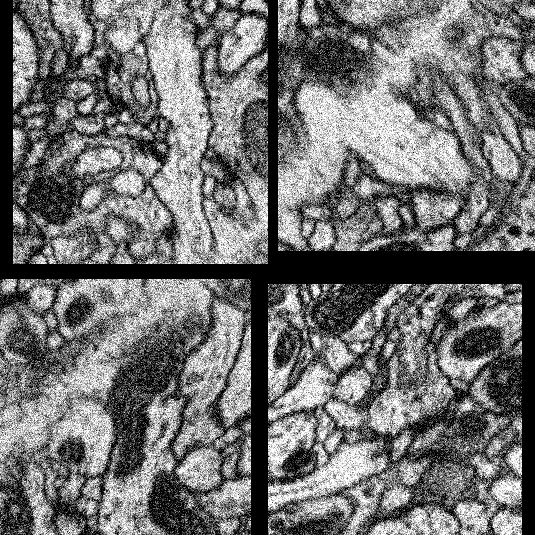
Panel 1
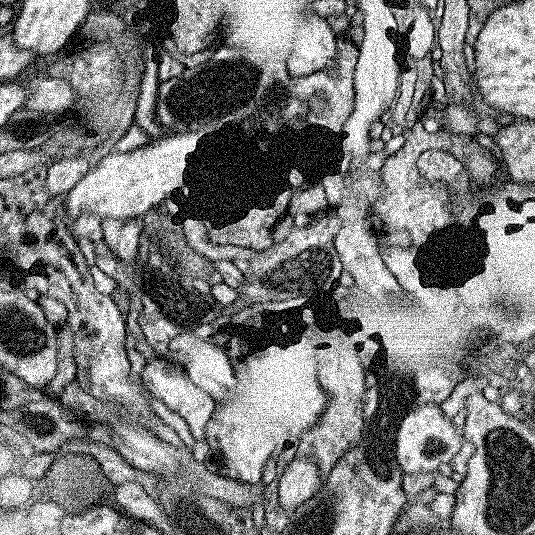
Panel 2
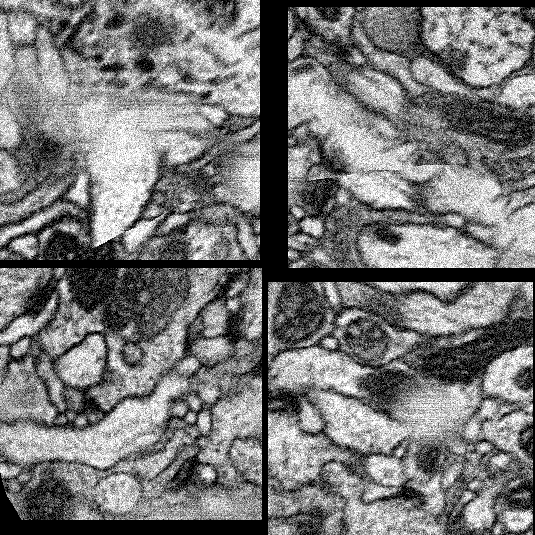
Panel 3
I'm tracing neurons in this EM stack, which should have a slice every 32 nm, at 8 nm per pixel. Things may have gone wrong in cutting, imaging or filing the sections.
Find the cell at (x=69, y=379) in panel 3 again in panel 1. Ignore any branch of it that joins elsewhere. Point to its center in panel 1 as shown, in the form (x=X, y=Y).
(x=249, y=37)

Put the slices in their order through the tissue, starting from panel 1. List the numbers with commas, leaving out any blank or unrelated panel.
1, 2, 3

